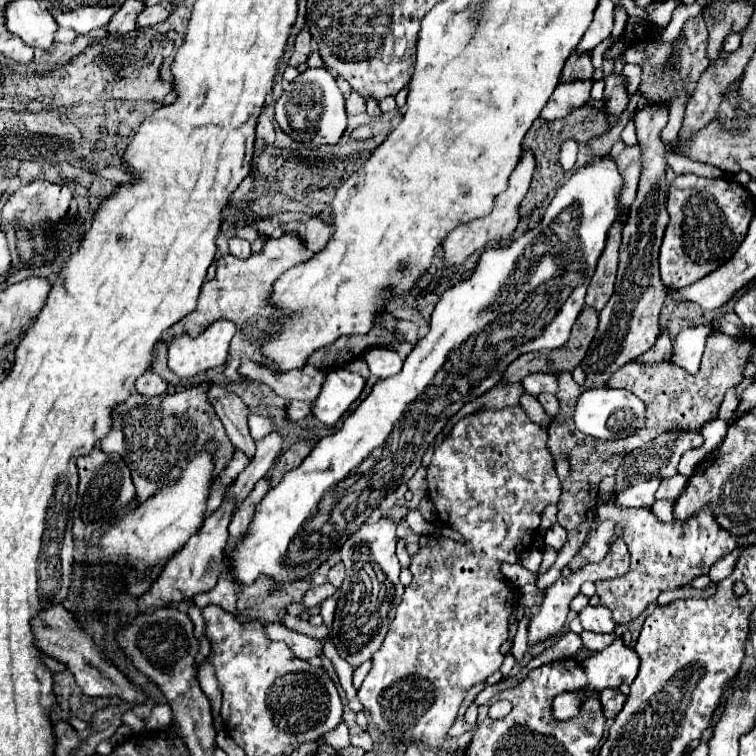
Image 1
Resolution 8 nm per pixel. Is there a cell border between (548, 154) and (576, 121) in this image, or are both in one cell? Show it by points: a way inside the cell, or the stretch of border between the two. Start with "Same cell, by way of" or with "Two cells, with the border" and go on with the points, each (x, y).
Same cell, by way of (563, 136)

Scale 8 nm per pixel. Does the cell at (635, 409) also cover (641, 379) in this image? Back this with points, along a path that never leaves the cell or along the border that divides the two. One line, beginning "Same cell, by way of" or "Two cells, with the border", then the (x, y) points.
Two cells, with the border (607, 387), (629, 390), (629, 392), (632, 392), (633, 394), (635, 394), (635, 396), (638, 396), (646, 404), (647, 421), (646, 426), (643, 428)

